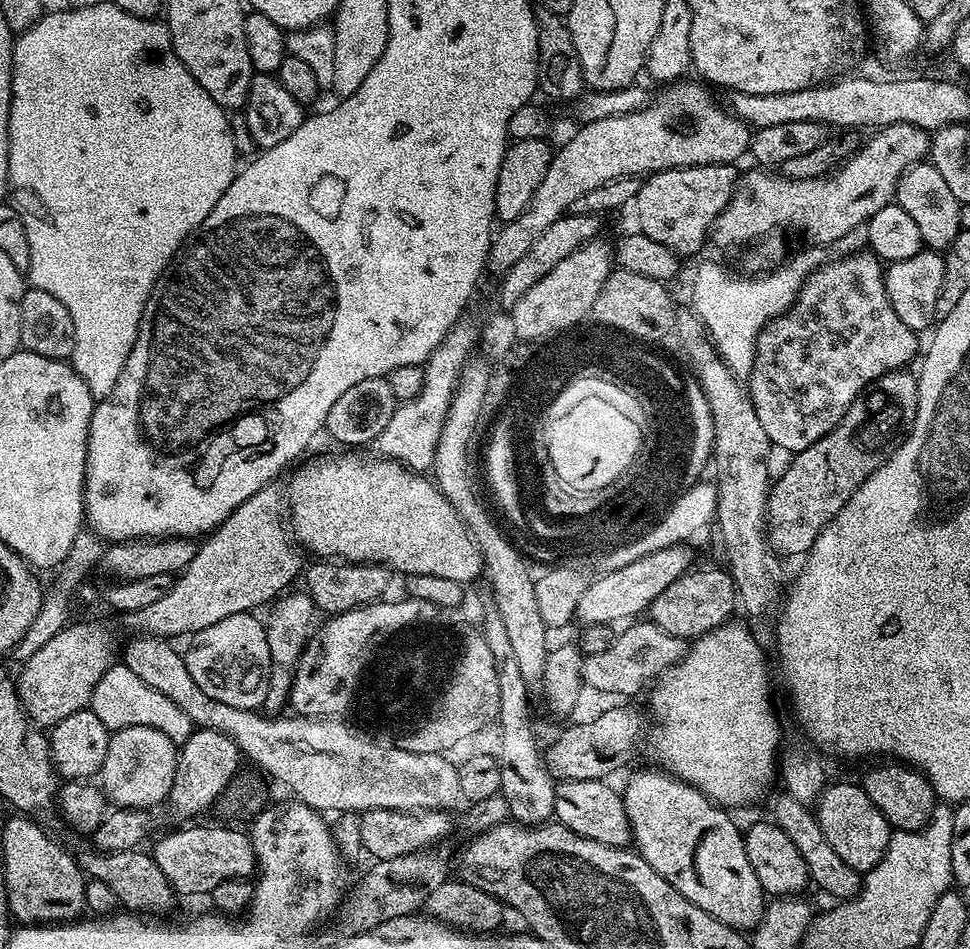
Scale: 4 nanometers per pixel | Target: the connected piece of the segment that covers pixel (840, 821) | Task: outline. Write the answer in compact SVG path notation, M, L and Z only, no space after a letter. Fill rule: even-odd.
M829 783L820 794L814 815L820 824L820 833L826 838L826 842L830 842L834 854L838 854L842 862L846 862L846 866L863 874L882 862L888 844L892 841L893 829L888 827L882 810L878 810L874 802L870 802L866 790L859 783Z

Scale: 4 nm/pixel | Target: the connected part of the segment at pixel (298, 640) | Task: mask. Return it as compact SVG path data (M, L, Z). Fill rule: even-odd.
M289 591L281 595L267 609L268 620L264 624L266 630L266 646L270 646L270 674L268 675L268 689L262 708L268 714L280 714L283 708L289 707L292 699L292 687L296 677L296 667L302 658L304 648L314 635L312 619L318 616L316 603L308 597L307 591Z

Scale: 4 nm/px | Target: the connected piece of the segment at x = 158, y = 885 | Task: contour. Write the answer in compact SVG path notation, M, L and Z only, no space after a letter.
M144 850L135 852L92 852L79 853L78 863L84 871L85 877L106 882L110 890L114 890L117 905L124 904L132 914L168 914L172 908L174 893L166 874L158 868L155 855L144 853Z

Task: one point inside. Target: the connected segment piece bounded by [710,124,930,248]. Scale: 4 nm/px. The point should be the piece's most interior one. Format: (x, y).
(823, 209)

